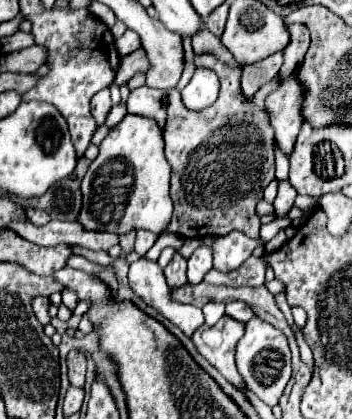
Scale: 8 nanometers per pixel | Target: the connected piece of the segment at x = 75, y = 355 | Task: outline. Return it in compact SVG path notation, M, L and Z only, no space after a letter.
M71 350L67 354L67 368L69 368L71 386L83 388L83 384L85 384L85 356L79 350Z

